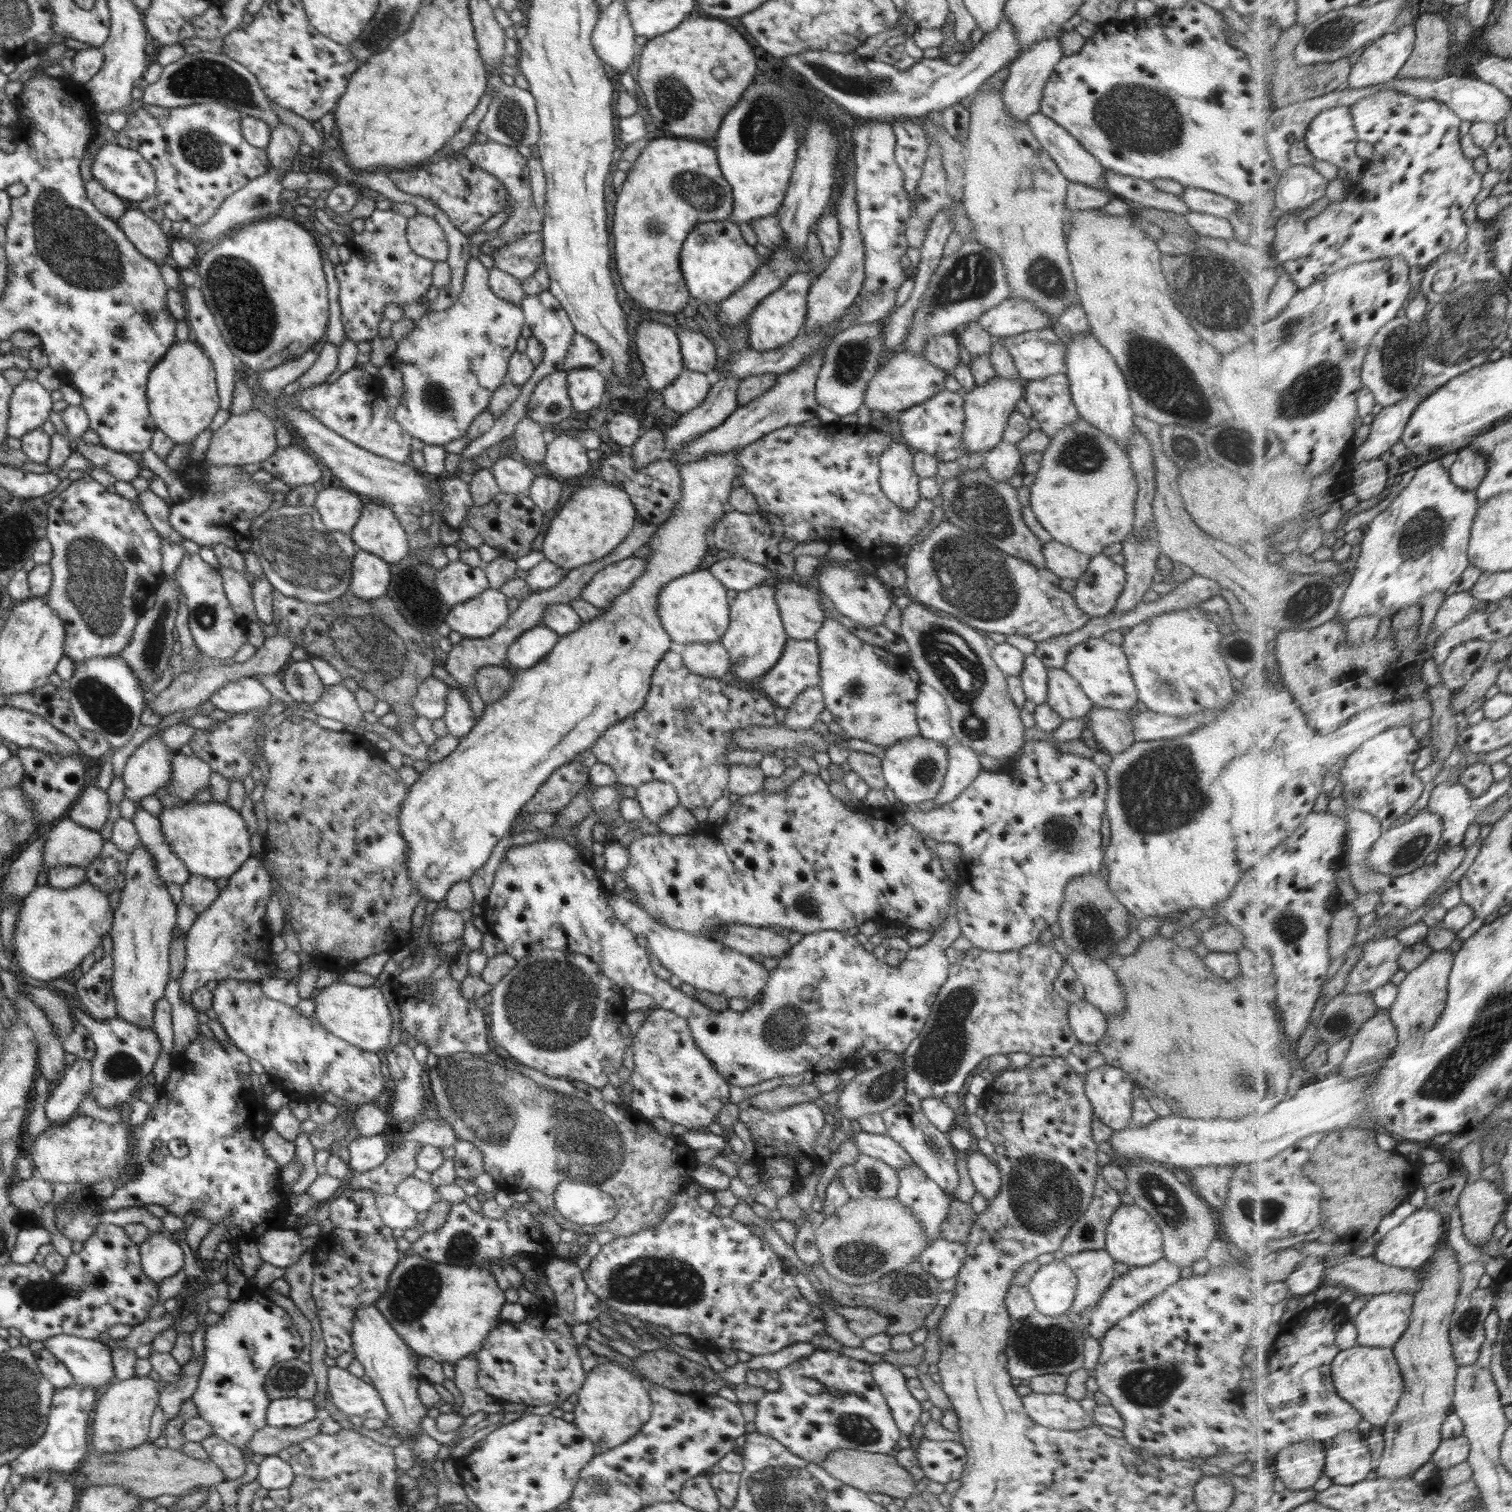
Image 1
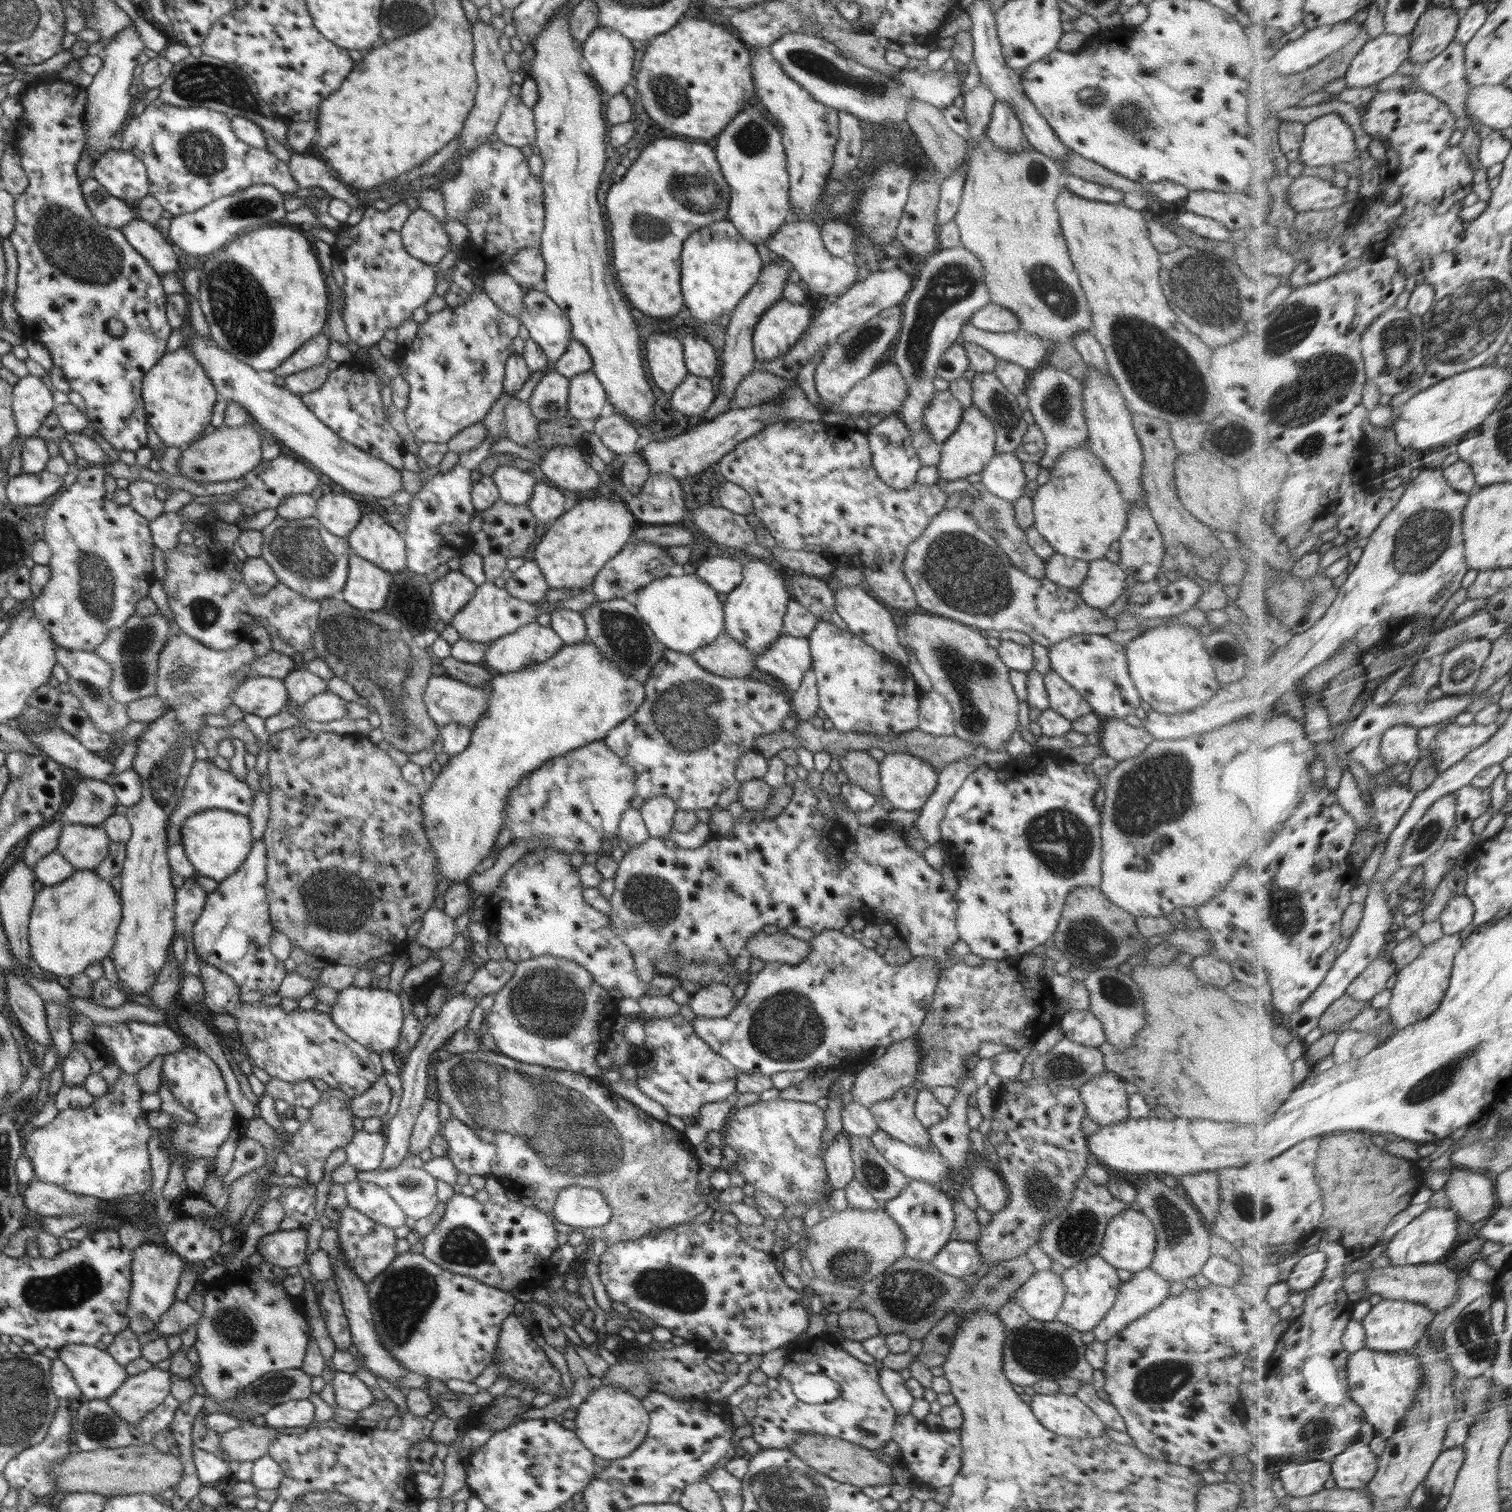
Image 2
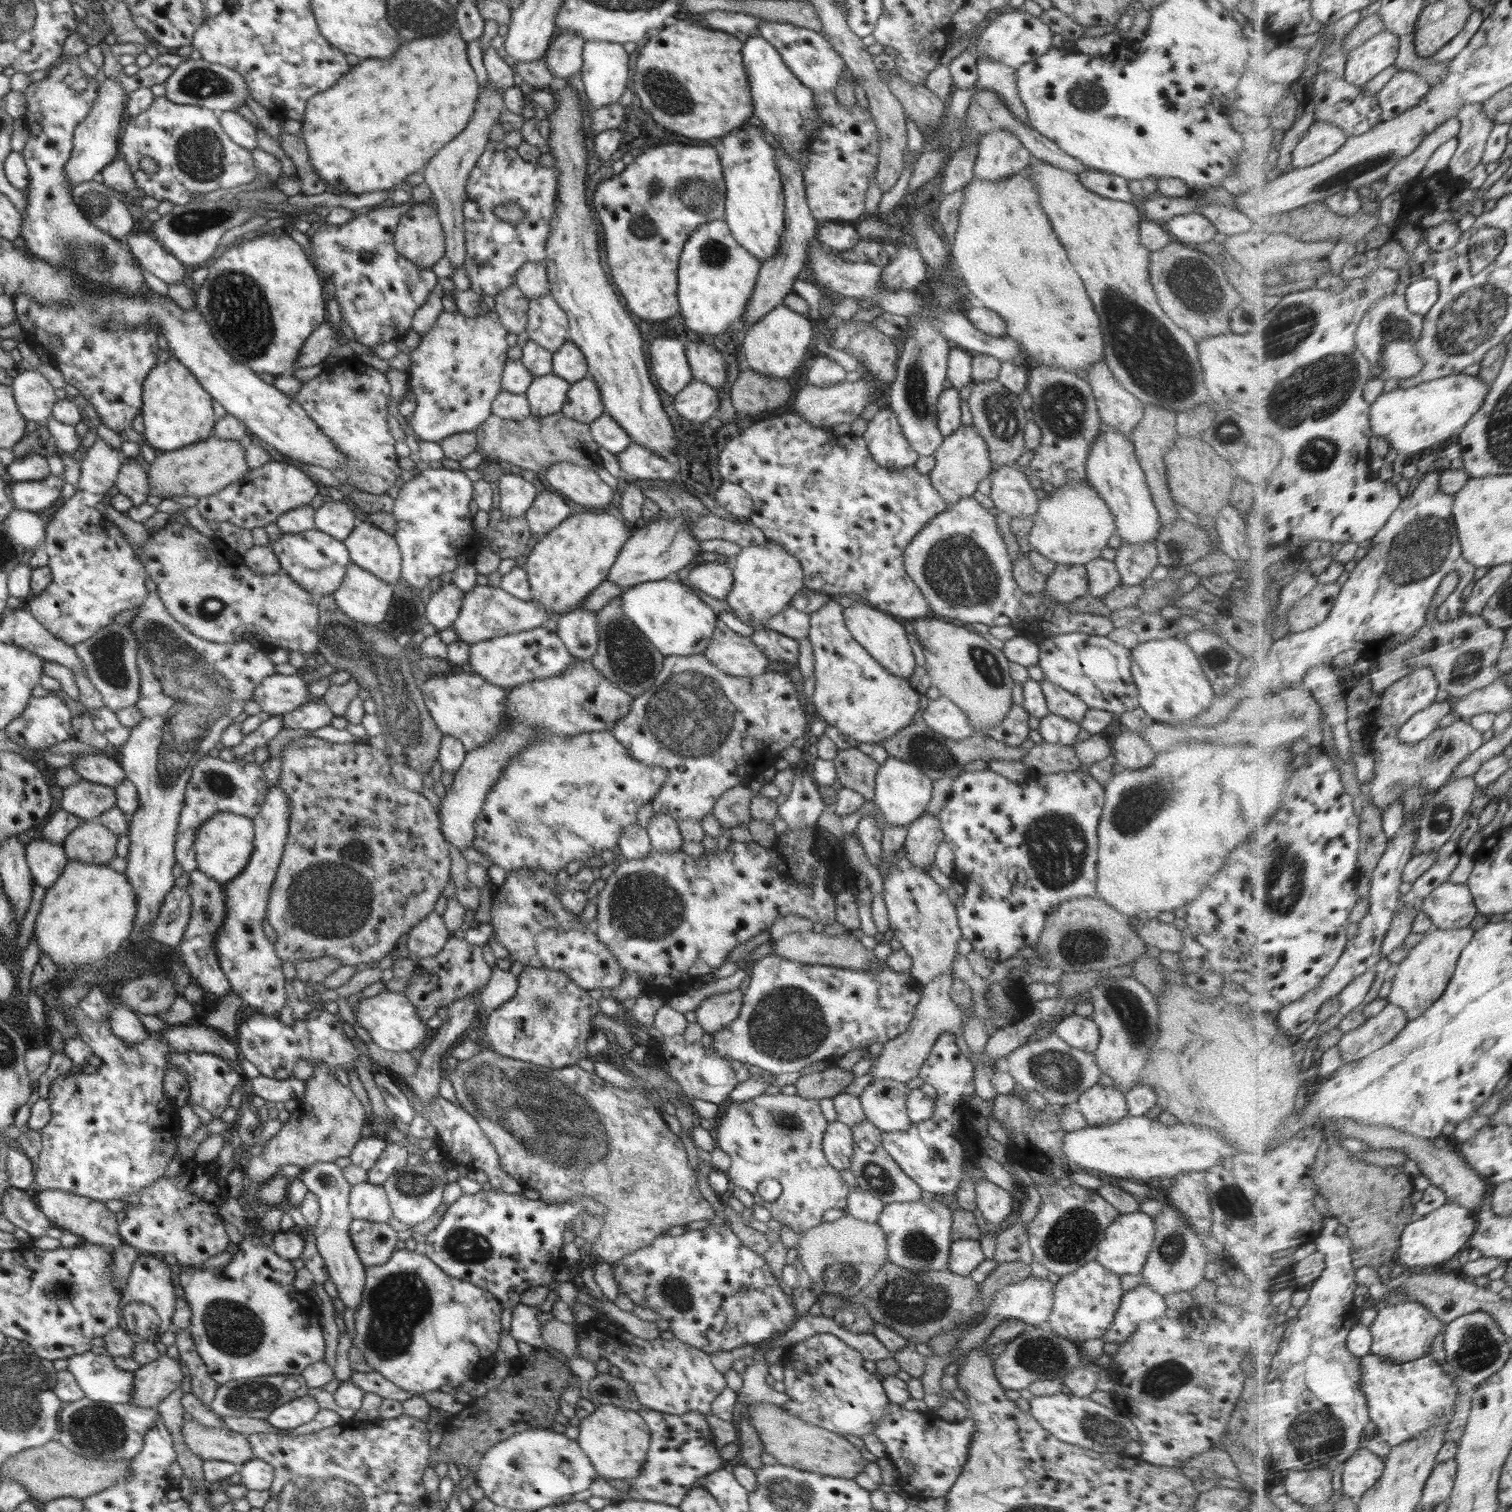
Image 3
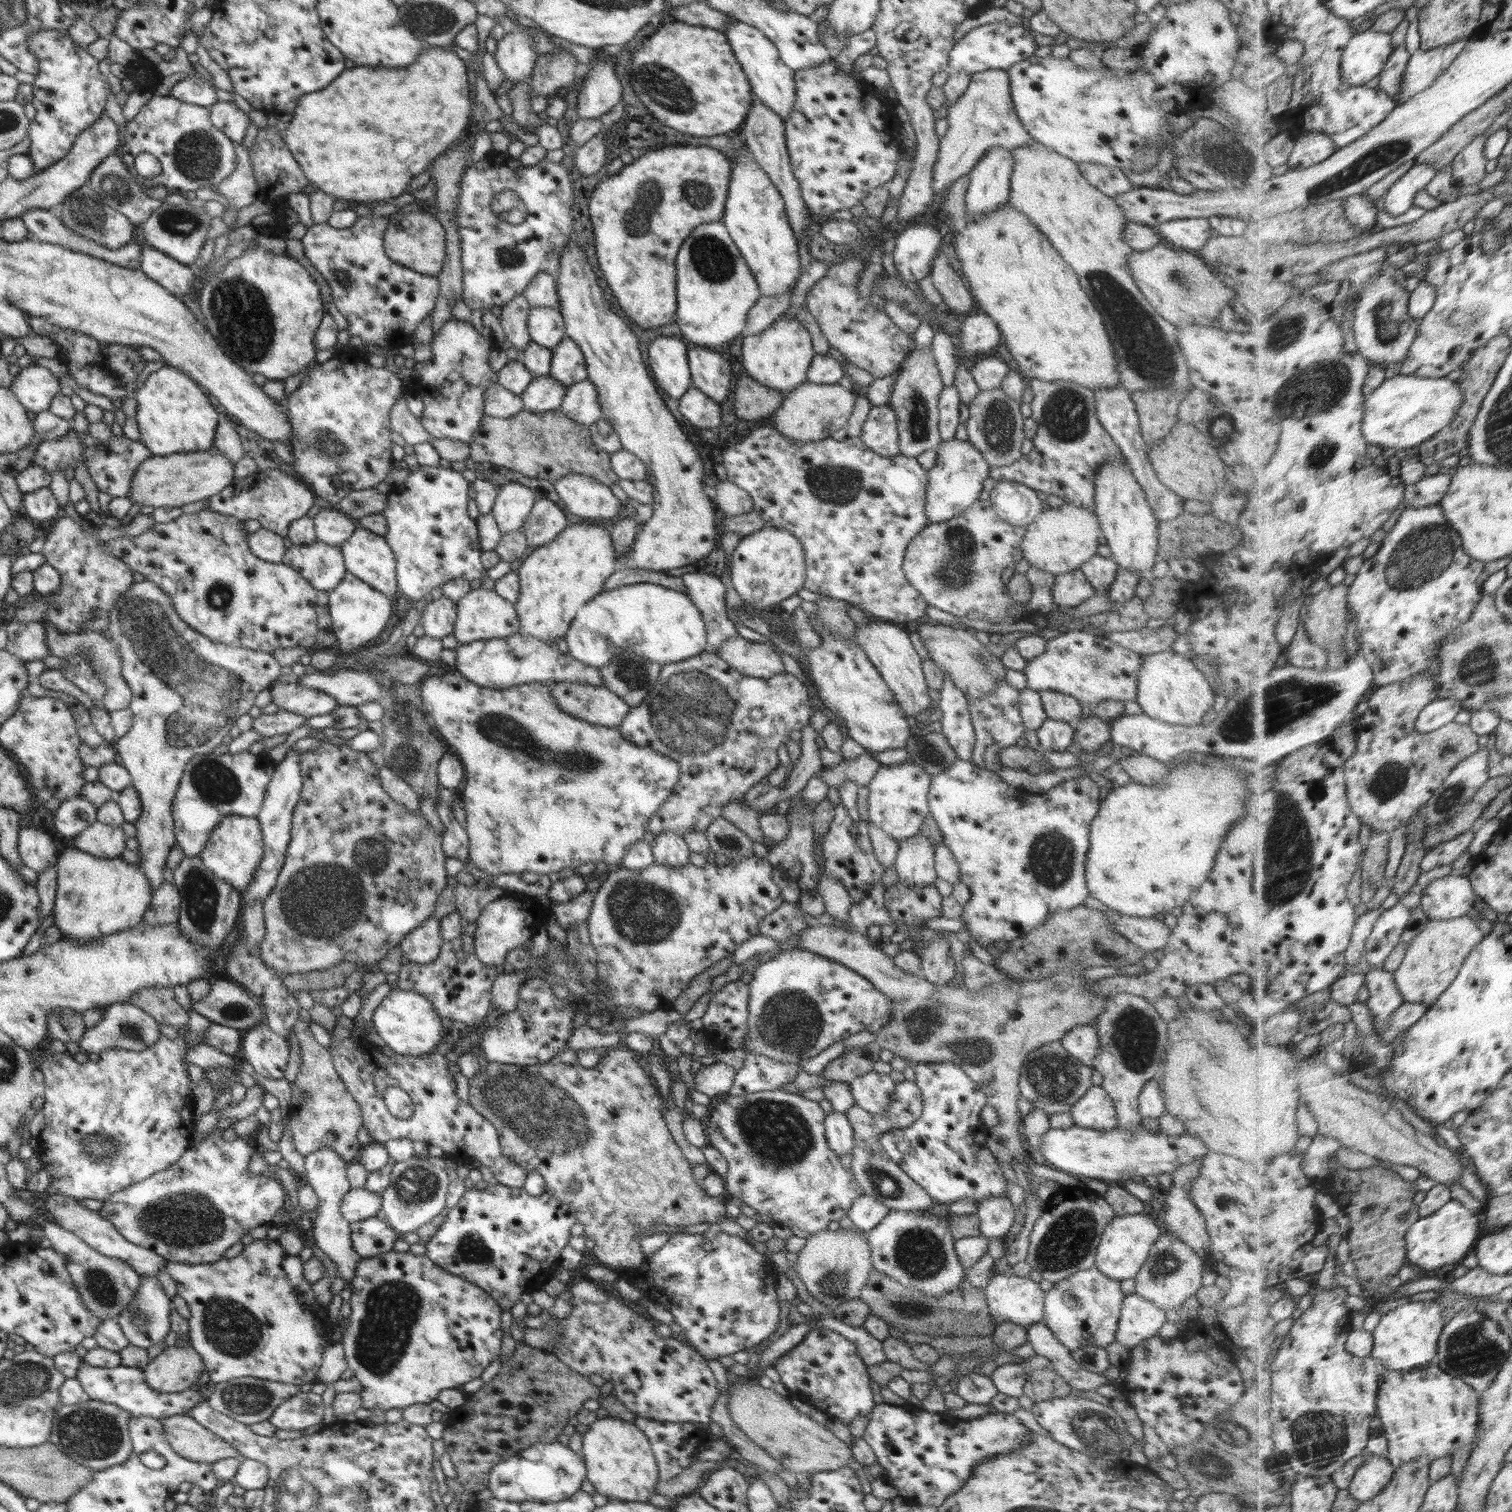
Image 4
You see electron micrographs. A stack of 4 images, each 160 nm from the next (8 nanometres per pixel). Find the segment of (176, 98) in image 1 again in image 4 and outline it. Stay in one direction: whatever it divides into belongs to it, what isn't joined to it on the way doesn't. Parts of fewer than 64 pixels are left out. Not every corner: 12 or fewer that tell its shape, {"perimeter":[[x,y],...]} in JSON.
{"perimeter":[[189,74],[169,96],[208,109],[218,101],[211,80]]}

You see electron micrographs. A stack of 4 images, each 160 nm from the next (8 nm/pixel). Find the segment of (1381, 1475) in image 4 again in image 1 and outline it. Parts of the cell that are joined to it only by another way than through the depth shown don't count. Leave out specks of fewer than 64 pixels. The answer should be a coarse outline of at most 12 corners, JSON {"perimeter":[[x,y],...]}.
{"perimeter":[[1352,1430],[1333,1438],[1324,1474],[1334,1485],[1371,1478],[1368,1438]]}

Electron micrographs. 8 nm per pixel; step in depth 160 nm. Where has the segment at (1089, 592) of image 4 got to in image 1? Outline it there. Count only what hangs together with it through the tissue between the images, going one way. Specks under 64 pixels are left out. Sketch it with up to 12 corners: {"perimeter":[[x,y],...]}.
{"perimeter":[[1050,540],[1042,545],[1046,566],[1060,578],[1078,580],[1089,556]]}

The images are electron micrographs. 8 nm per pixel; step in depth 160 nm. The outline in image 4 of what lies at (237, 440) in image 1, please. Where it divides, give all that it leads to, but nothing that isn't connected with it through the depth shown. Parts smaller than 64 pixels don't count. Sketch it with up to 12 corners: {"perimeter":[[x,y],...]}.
{"perimeter":[[214,447],[148,457],[128,498],[182,507],[231,484]]}

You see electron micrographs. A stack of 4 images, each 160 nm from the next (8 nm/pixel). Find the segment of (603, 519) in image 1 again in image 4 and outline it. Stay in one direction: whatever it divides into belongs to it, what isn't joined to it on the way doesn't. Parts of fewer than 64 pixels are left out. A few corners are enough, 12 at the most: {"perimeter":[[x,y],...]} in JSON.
{"perimeter":[[573,523],[520,565],[518,633],[551,645],[616,570]]}

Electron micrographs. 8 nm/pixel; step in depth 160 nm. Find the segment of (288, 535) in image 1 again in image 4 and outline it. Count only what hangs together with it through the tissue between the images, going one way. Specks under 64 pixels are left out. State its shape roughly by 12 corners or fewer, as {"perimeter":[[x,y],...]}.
{"perimeter":[[320,541],[285,548],[282,564],[315,589],[347,573],[339,548]]}

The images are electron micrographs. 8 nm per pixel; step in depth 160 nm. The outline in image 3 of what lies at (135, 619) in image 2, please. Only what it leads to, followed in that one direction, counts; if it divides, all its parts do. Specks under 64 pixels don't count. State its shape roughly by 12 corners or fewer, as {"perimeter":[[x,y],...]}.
{"perimeter":[[112,623],[75,644],[111,711],[140,696],[138,639]]}

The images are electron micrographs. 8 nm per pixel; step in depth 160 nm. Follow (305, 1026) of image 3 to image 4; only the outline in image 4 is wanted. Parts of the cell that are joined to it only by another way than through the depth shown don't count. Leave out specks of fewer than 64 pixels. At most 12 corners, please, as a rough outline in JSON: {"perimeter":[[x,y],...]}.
{"perimeter":[[262,1023],[243,1032],[238,1056],[282,1080],[289,1044]]}

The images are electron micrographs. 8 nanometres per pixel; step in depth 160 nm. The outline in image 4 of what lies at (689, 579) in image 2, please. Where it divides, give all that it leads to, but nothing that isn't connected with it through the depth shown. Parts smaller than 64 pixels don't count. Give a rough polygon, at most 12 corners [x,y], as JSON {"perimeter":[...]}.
{"perimeter":[[653,583],[598,593],[565,640],[598,670],[709,646],[688,595]]}

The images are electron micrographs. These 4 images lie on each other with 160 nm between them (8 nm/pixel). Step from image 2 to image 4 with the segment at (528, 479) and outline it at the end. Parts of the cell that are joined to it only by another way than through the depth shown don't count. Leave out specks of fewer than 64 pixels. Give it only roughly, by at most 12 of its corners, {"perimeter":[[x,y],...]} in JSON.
{"perimeter":[[510,479],[491,511],[502,534],[520,530],[534,493]]}

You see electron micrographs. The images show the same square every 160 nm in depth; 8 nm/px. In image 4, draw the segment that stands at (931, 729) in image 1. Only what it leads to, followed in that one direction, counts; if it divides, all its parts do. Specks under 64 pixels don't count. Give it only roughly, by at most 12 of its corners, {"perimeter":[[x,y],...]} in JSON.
{"perimeter":[[945,677],[935,705],[942,734],[960,759],[976,737],[966,695]]}

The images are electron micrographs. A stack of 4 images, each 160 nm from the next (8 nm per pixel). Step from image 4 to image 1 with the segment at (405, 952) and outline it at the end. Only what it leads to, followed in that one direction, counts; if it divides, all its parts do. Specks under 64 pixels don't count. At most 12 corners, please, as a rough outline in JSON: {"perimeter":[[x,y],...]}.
{"perimeter":[[437,909],[429,936],[438,946],[458,940],[466,914]]}

